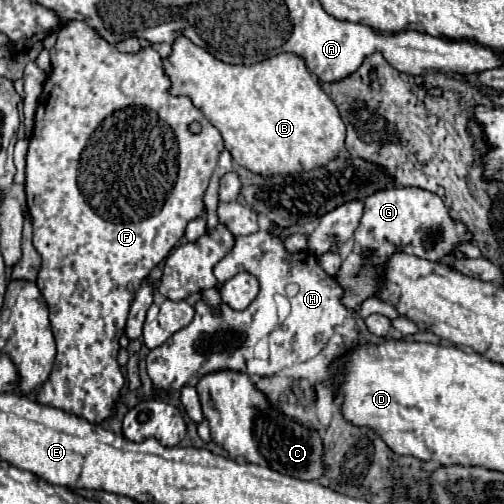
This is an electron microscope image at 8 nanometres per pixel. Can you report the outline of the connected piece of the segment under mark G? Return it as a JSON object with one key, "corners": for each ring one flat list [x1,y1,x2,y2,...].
{"corners":[[388,188,386,192,376,192,364,200,364,214,360,226,354,232,354,248,336,274,336,282,342,288,340,302,356,312,360,304,368,298,376,298,384,284,384,274,388,260,396,252,414,254,418,258,440,262,444,256,466,258,458,248,462,242,470,242,472,234,466,224,452,220,442,198,422,190,422,188]]}

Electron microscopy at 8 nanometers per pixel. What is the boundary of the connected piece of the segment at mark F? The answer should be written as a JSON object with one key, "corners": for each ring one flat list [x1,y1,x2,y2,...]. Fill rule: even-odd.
{"corners":[[74,22,58,32,56,46,50,50,50,60,52,60,52,72,50,72,50,76,44,84,44,90,40,94,40,100,38,100,34,130,32,130,30,148,26,154,28,210,32,216,32,224,34,224,34,248,42,256,42,270,38,274,36,284,40,288,42,296,46,298,46,304,50,310,50,324,52,324,52,332,56,338,56,350,58,350,52,374,36,390,36,400,40,404,54,406,54,408,60,408,64,412,84,416,92,424,100,424,116,414,116,400,118,400,118,394,124,386,124,376,120,372,116,356,120,350,118,340,124,332,130,304,134,302,134,296,136,296,140,284,146,280,146,276,152,272,152,268,156,268,178,246,180,238,184,238,188,222,198,220,204,214,204,210,206,210,204,192,208,188,208,182,210,182,210,176,212,176,214,166,218,162,218,156,224,150,224,142,222,142,220,132,204,118,204,114,192,104,190,98,186,98,186,96,174,98,168,94,170,80,162,70,160,54,152,48,142,48,138,54,122,54,116,50,114,44,106,44,106,40,102,40,88,24],[194,120,202,124,200,134,190,134,190,130,188,130,188,124]]}

